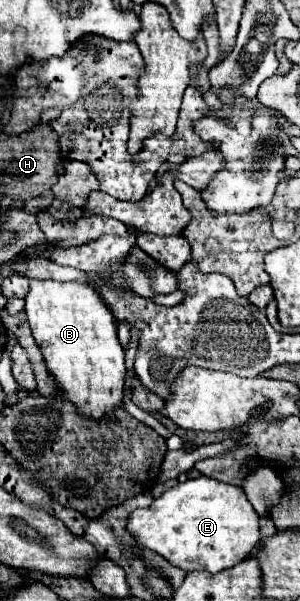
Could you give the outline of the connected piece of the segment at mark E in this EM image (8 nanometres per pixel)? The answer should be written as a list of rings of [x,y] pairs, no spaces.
[[[201,475],[197,479],[177,483],[153,503],[159,505],[133,511],[127,529],[145,549],[159,553],[171,565],[177,565],[185,571],[199,569],[219,573],[235,567],[261,541],[259,515],[247,501],[241,487]]]

